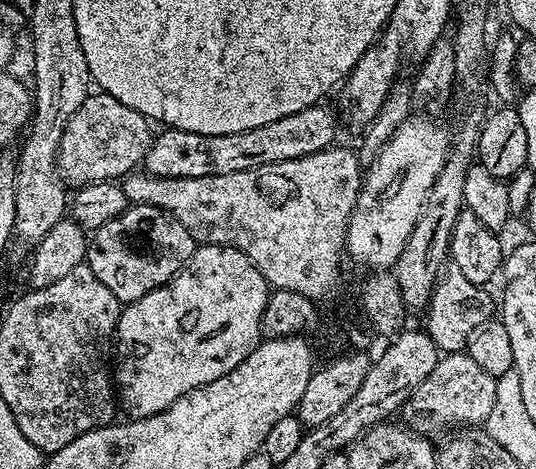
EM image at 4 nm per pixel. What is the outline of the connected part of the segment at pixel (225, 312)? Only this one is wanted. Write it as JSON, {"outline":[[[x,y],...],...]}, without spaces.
{"outline":[[[197,245],[188,262],[180,268],[179,273],[168,284],[159,285],[154,291],[142,295],[142,299],[127,302],[121,308],[120,322],[116,328],[115,344],[118,346],[118,361],[120,357],[120,369],[118,365],[118,397],[123,408],[125,405],[132,412],[129,414],[133,418],[158,415],[162,411],[166,411],[166,407],[170,407],[170,403],[174,403],[182,395],[186,395],[206,383],[214,383],[214,379],[222,379],[222,375],[234,371],[234,367],[238,367],[238,363],[242,363],[242,359],[249,357],[253,349],[262,340],[260,320],[268,303],[269,292],[268,280],[265,279],[258,267],[254,267],[252,260],[242,251],[238,251],[229,245]]]}

